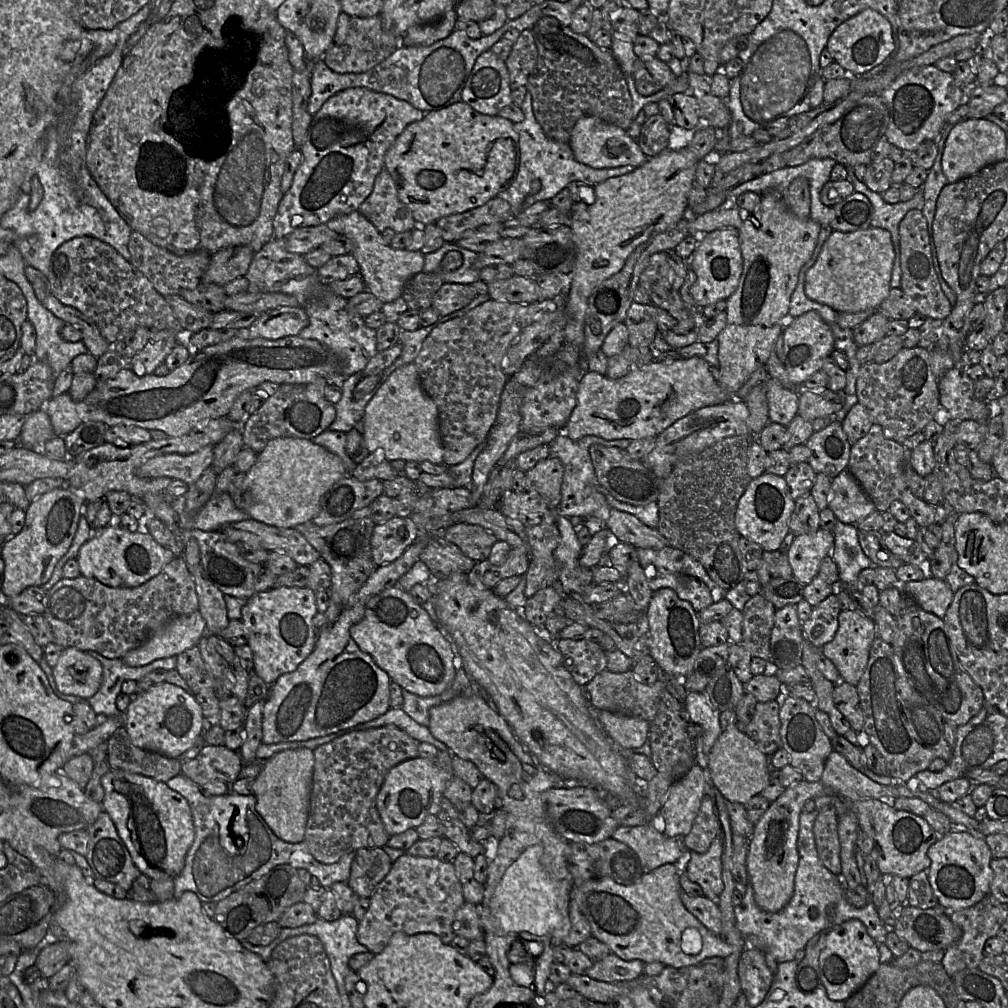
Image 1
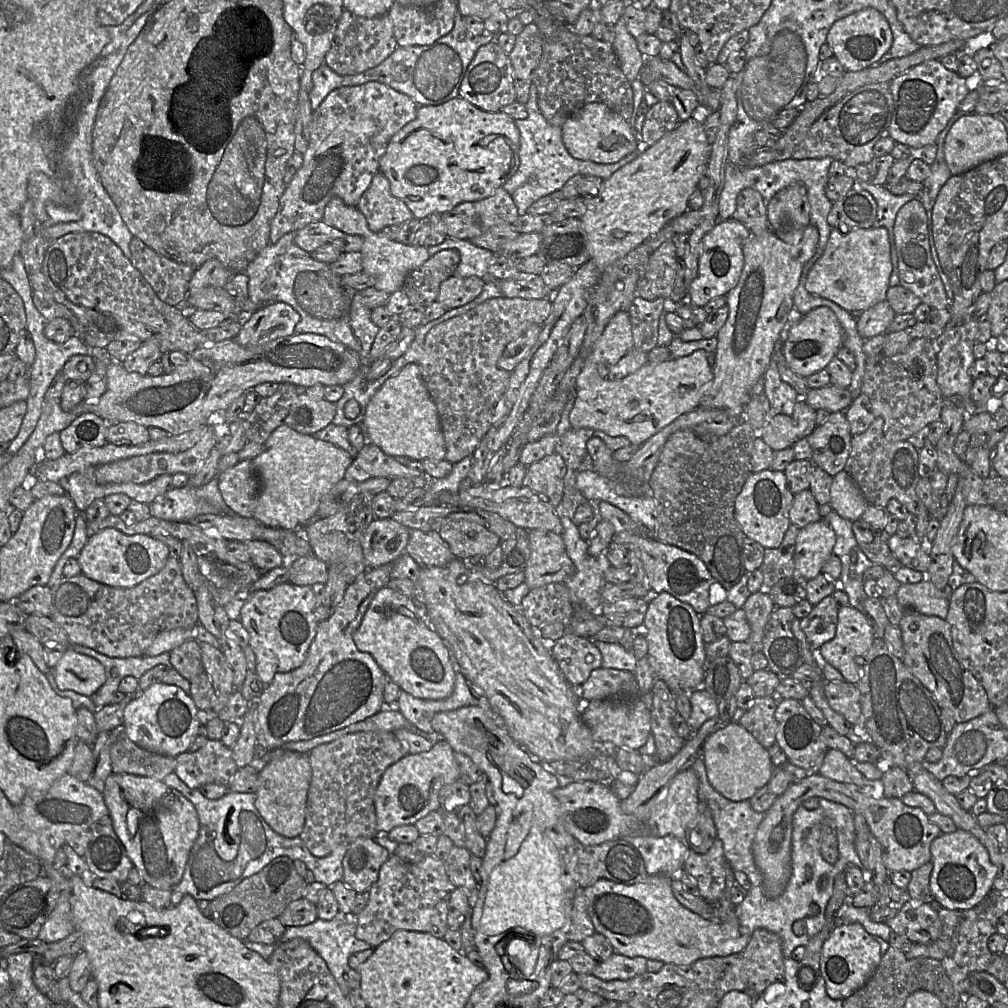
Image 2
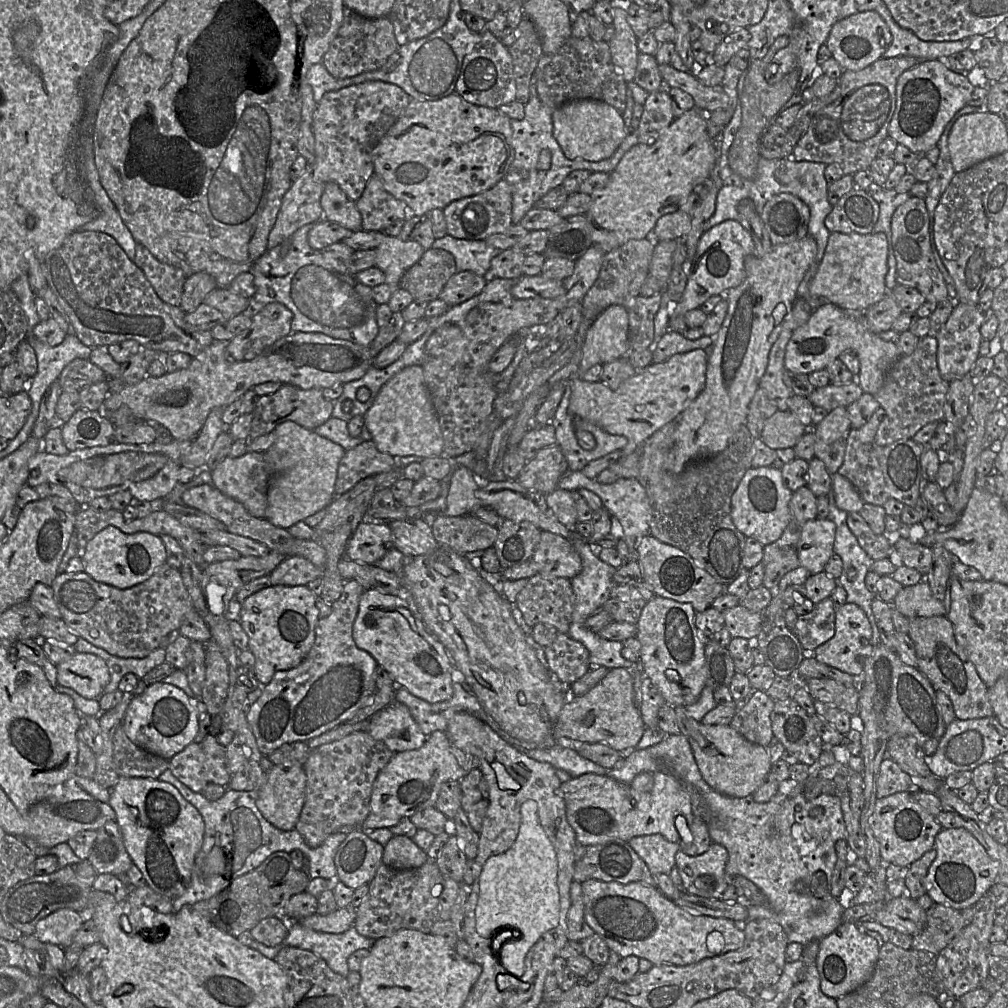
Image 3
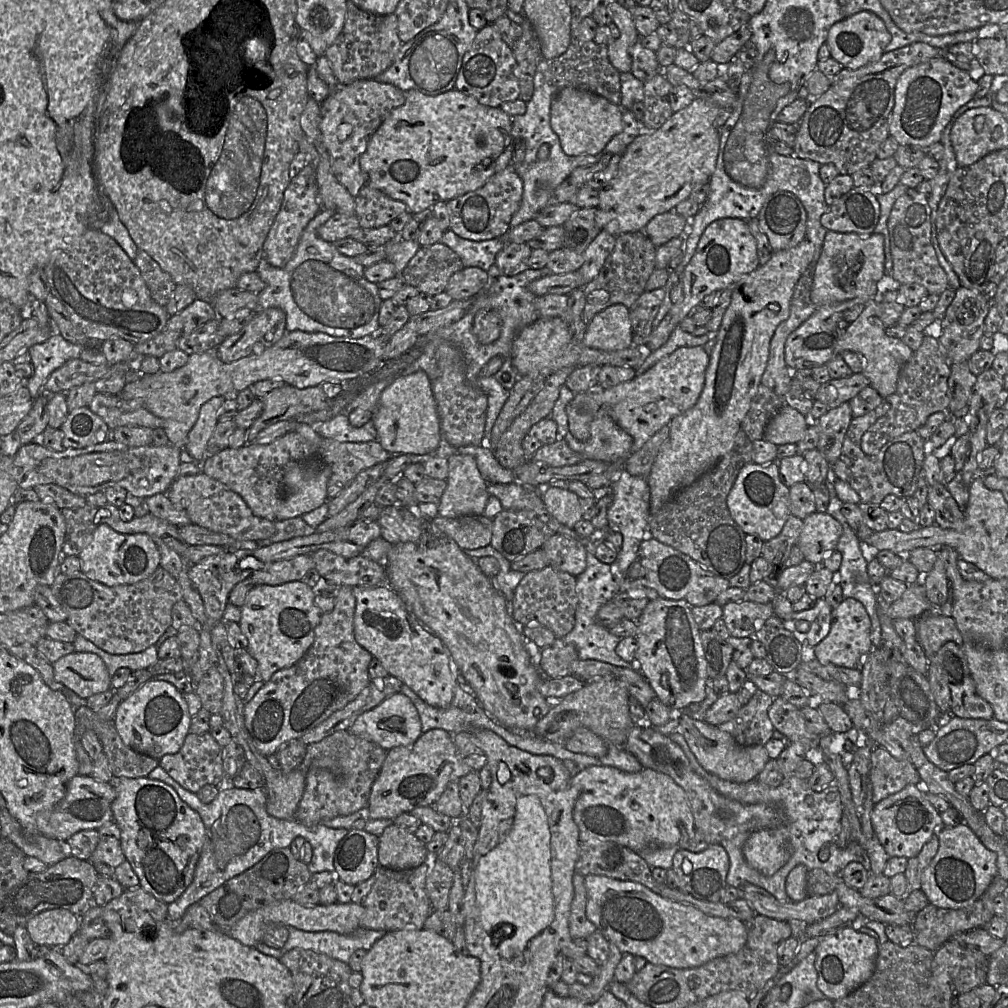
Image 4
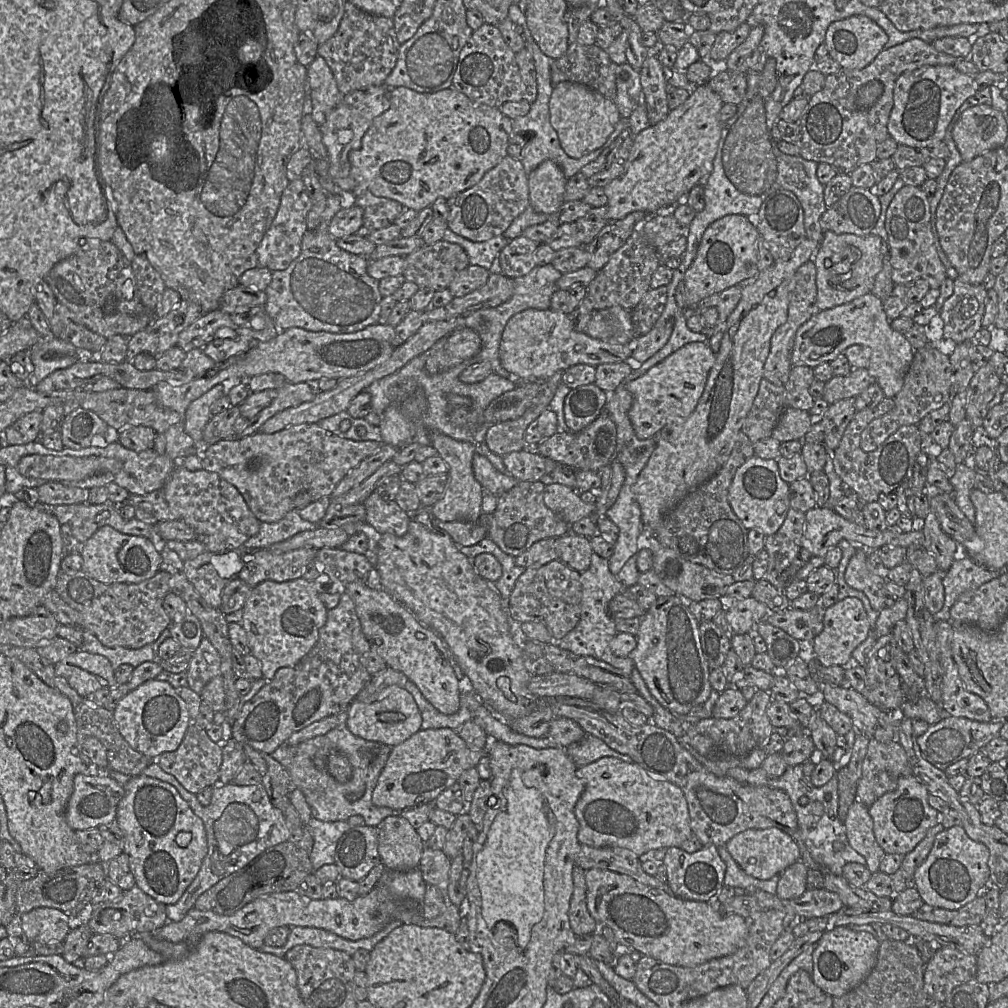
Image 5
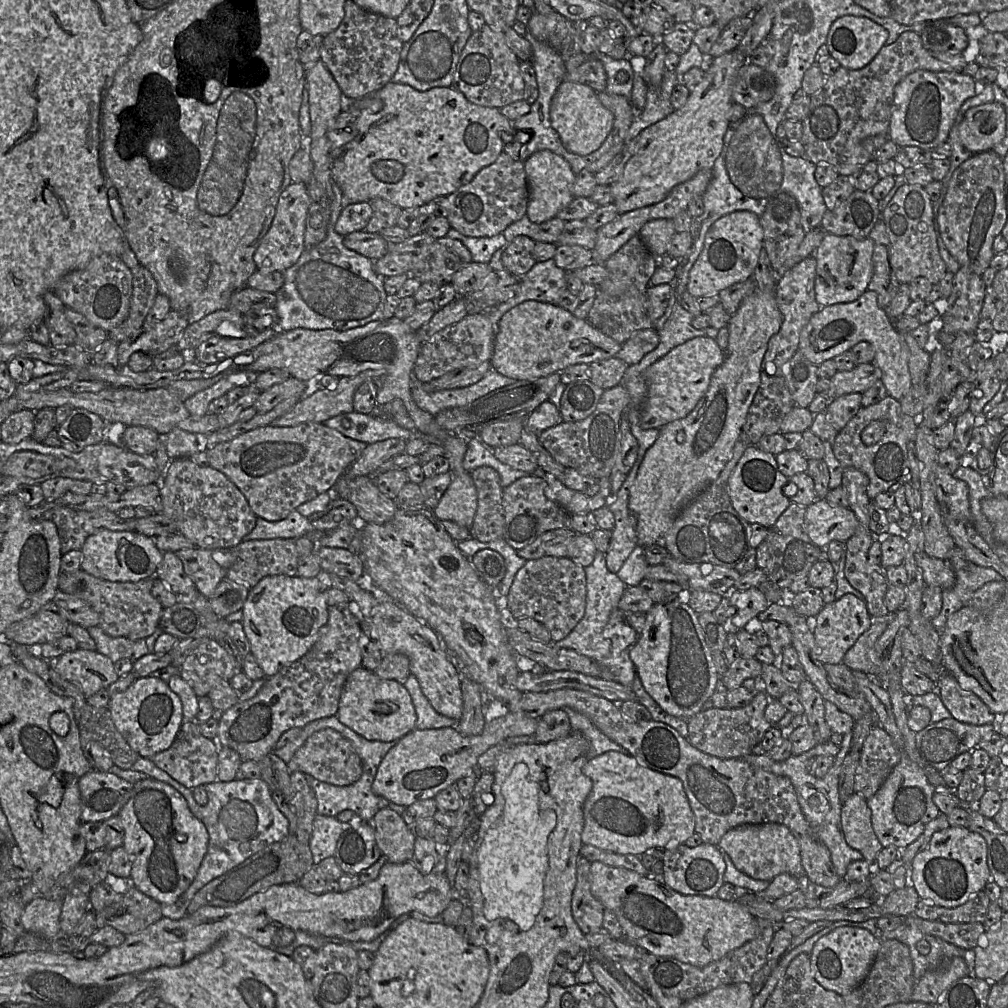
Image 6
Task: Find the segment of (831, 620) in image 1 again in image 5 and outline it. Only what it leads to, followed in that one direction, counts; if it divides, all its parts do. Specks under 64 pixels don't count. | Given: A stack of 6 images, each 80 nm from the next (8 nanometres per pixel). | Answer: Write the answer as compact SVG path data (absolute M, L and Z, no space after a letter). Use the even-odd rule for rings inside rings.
M821 605L811 610L787 608L782 611L770 611L764 622L776 626L800 642L801 648L809 648L810 643L823 630L823 616L826 608Z

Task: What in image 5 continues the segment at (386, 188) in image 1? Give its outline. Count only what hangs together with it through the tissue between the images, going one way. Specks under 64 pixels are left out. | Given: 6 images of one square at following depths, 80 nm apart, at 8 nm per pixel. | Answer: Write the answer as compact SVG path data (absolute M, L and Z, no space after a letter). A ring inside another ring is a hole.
M372 193L355 196L354 201L350 201L350 204L363 208L362 230L365 232L372 232L393 224L405 209L410 209L396 200L378 197Z

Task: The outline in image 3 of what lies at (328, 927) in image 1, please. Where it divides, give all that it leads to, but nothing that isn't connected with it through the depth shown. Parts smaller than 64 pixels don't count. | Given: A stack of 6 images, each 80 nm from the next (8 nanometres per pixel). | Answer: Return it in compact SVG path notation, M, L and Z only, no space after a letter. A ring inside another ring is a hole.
M290 922L288 923L288 934L285 939L282 941L281 944L274 947L267 947L262 943L259 943L255 940L250 942L248 945L250 948L258 951L263 956L268 959L274 960L279 951L283 947L296 947L303 950L309 950L313 952L315 955L321 957L328 966L336 973L340 974L341 976L348 978L348 974L350 973L348 967L348 958L350 955L359 950L359 949L370 949L374 945L373 938L368 938L361 935L355 925L351 926L347 931L343 933L327 933L327 932L318 932L309 928L302 926L299 922Z

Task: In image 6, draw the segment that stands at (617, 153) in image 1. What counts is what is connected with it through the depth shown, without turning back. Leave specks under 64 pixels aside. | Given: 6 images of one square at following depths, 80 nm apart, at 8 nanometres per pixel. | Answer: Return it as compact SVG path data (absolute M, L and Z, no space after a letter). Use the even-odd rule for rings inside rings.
M564 80L552 98L550 121L565 149L585 156L596 151L604 143L612 131L614 115L603 106L594 89L585 84Z

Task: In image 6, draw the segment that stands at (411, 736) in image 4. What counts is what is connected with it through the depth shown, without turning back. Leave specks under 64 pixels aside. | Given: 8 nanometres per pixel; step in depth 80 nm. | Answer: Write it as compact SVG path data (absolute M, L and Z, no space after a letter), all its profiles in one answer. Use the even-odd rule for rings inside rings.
M363 666L349 674L343 686L336 714L338 720L367 740L398 741L416 728L416 712L405 686L382 679Z

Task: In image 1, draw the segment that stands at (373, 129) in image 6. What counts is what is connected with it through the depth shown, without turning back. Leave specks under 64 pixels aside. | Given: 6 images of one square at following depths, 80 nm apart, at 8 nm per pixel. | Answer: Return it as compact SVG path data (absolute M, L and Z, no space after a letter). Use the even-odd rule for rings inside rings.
M462 100L440 110L425 112L420 121L409 124L396 138L384 156L385 168L389 171L397 185L399 199L411 210L415 221L420 226L426 226L444 216L462 213L467 210L482 206L487 201L504 191L515 179L520 167L519 134L513 127L513 122L497 115L486 115L473 109Z

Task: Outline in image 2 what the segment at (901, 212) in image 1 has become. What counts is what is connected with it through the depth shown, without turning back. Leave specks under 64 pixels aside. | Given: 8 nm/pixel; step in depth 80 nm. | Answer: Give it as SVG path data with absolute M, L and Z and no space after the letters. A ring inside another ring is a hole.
M846 168L845 175L859 184L862 189L870 193L877 202L877 216L873 223L873 228L886 228L889 234L889 243L891 251L892 273L889 279L889 286L894 287L900 284L898 257L894 238L894 223L899 209L907 202L916 198L907 193L896 196L893 195L886 186L876 186L869 182L862 182L856 176L856 168Z

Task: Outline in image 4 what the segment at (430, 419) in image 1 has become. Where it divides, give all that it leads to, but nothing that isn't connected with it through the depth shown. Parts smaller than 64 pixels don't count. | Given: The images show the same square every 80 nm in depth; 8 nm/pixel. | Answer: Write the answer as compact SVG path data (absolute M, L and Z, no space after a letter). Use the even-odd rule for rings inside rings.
M416 371L397 377L381 393L371 417L377 431L377 441L391 455L435 454L441 441L440 421L431 383L427 374Z

